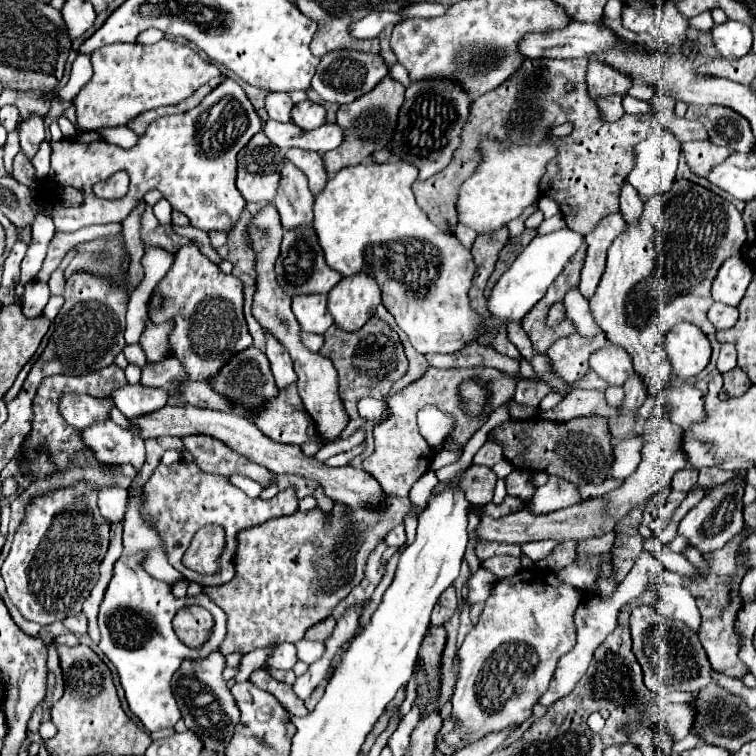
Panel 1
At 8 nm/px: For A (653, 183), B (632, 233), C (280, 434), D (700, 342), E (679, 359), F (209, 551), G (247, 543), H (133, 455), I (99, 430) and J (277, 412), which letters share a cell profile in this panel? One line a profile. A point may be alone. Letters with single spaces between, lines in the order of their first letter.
A
B
C J
D E
F
G
H I

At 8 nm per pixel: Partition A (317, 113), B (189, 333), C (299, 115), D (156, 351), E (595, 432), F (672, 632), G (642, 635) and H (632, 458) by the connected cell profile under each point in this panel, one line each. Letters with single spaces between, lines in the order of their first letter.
A C
B
D
E
F G
H

